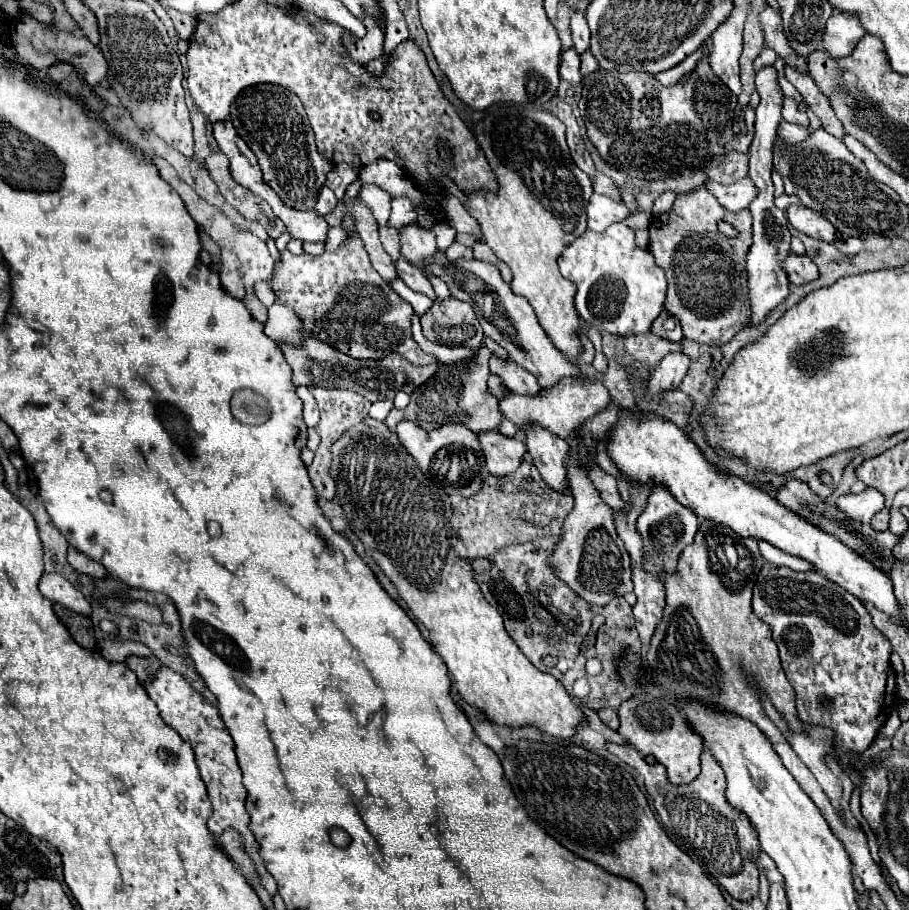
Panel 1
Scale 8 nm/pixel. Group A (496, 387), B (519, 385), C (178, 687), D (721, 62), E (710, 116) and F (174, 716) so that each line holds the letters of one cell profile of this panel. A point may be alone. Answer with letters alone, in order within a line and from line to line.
A
B
C F
D
E

